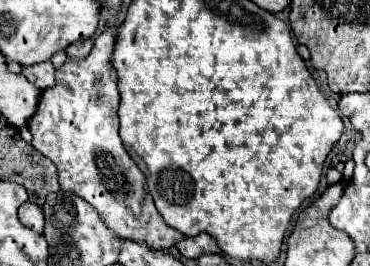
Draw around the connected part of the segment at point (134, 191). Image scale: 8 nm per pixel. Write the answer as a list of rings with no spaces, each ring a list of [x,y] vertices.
[[[106,30],[94,40],[94,48],[90,56],[78,60],[68,58],[58,70],[56,70],[56,84],[52,88],[42,90],[38,108],[34,116],[28,120],[28,130],[32,134],[32,146],[42,152],[46,158],[50,158],[58,168],[60,186],[66,192],[74,192],[76,196],[84,198],[90,206],[98,210],[98,214],[106,220],[108,228],[118,234],[124,240],[144,242],[152,250],[170,250],[180,242],[184,236],[170,228],[160,212],[156,212],[156,206],[152,202],[152,196],[146,188],[144,174],[136,166],[136,162],[128,156],[124,150],[124,144],[118,136],[118,76],[110,64],[110,56],[114,50],[114,32]]]

